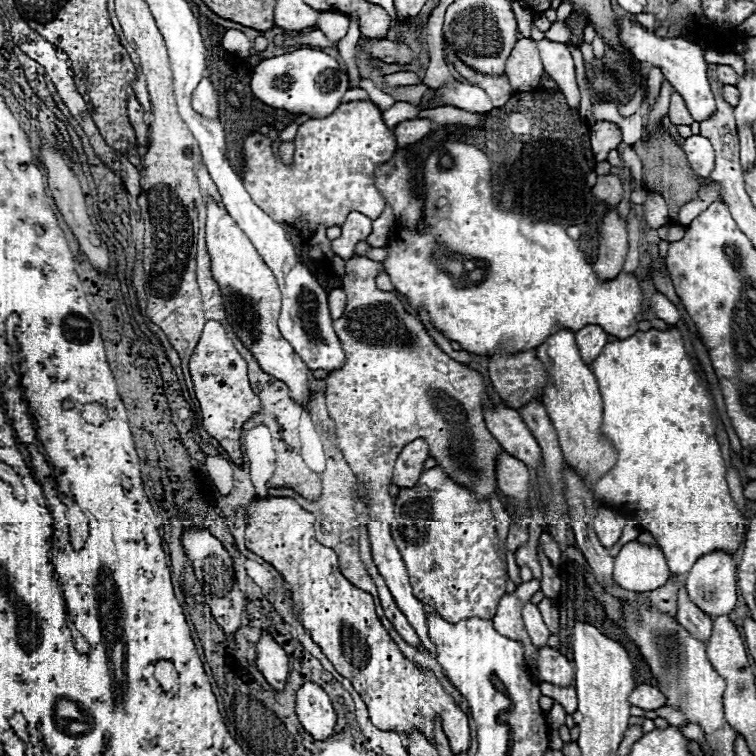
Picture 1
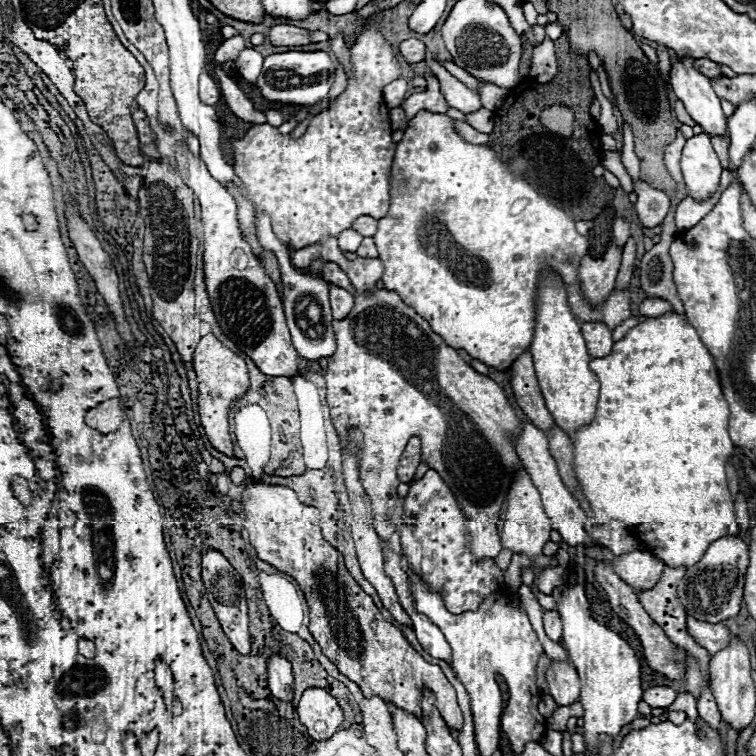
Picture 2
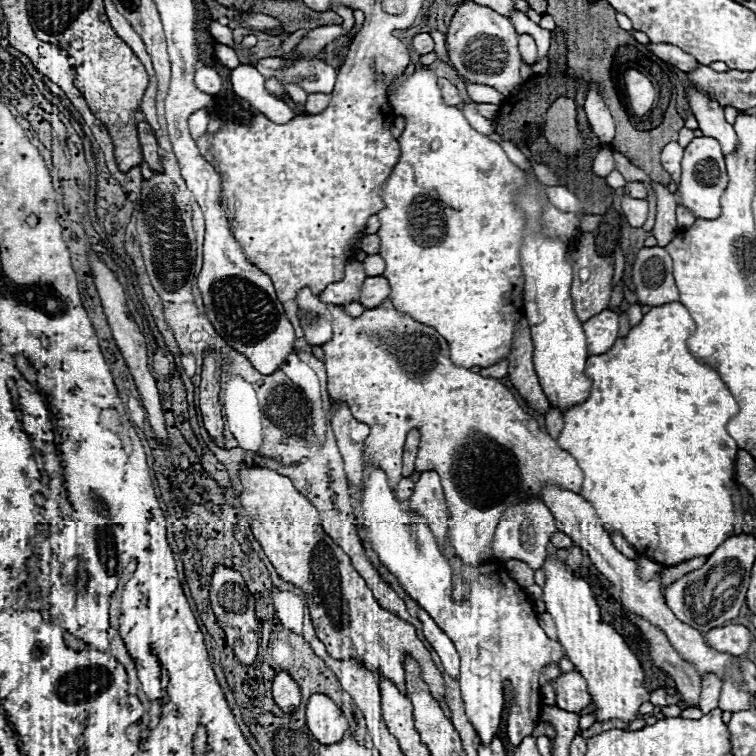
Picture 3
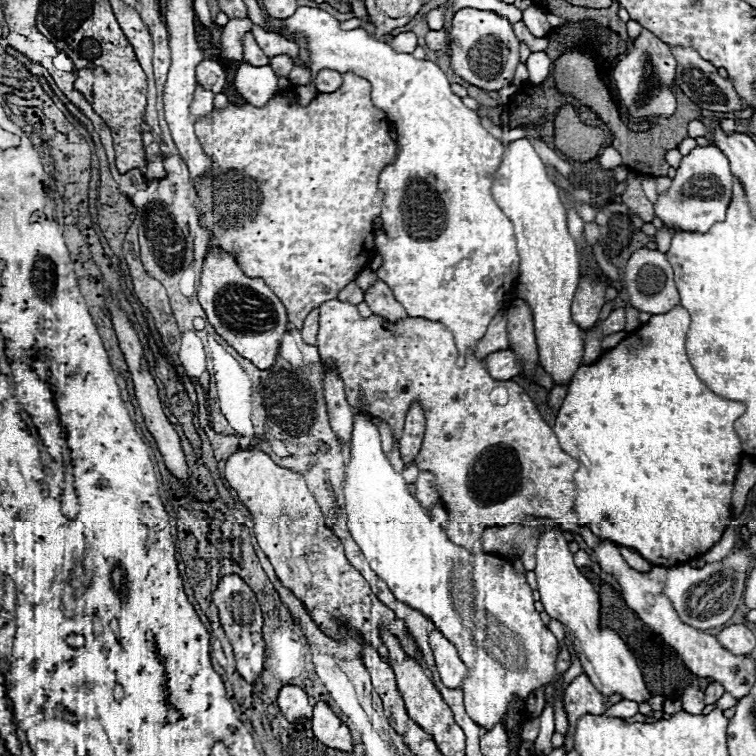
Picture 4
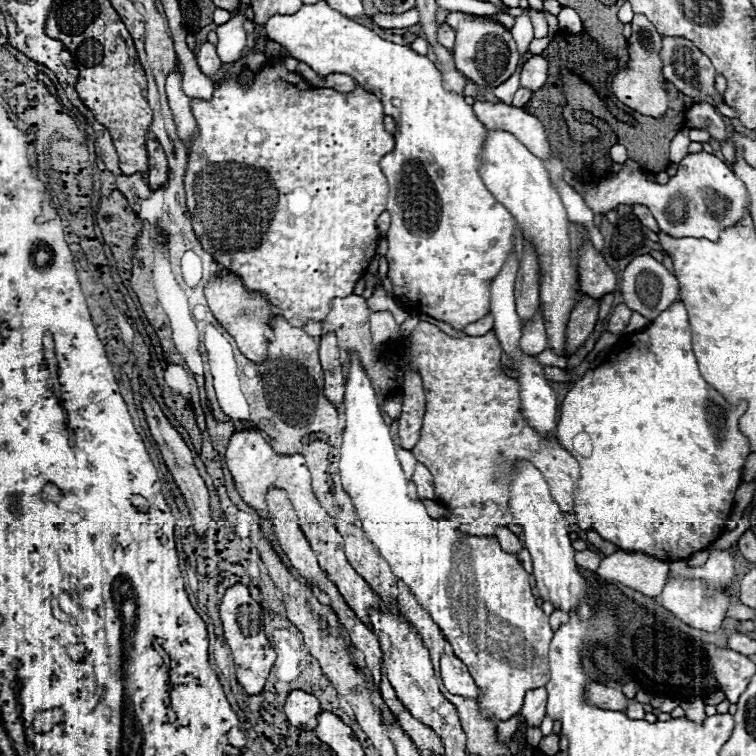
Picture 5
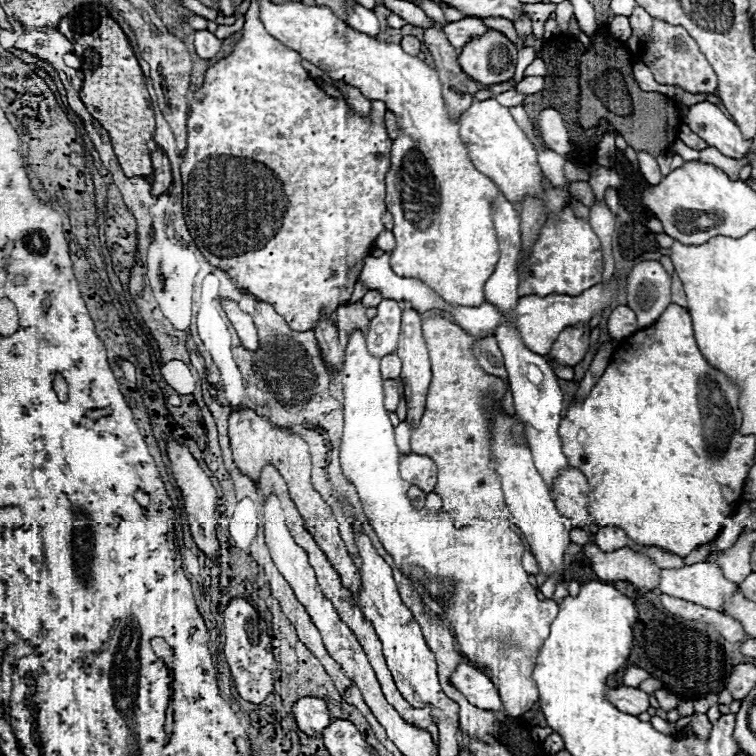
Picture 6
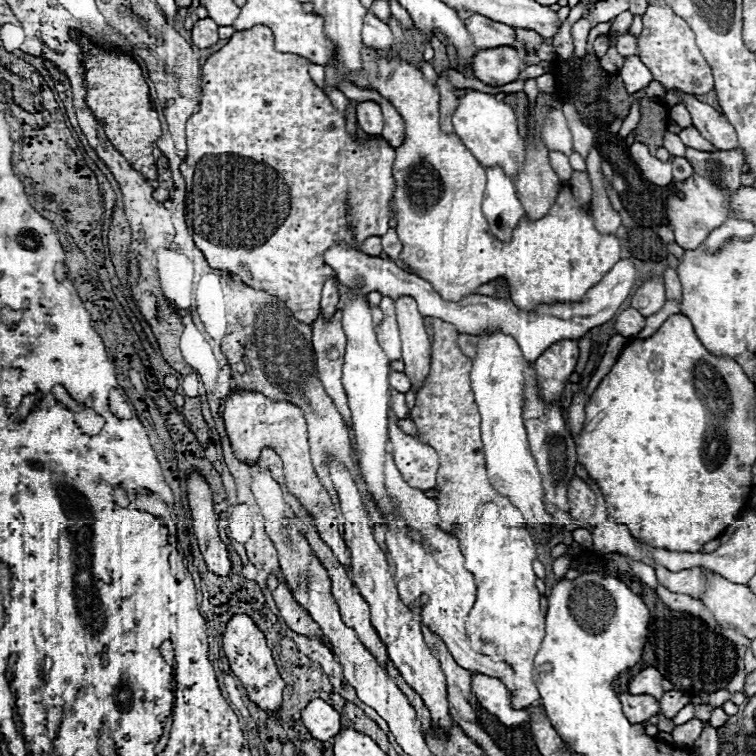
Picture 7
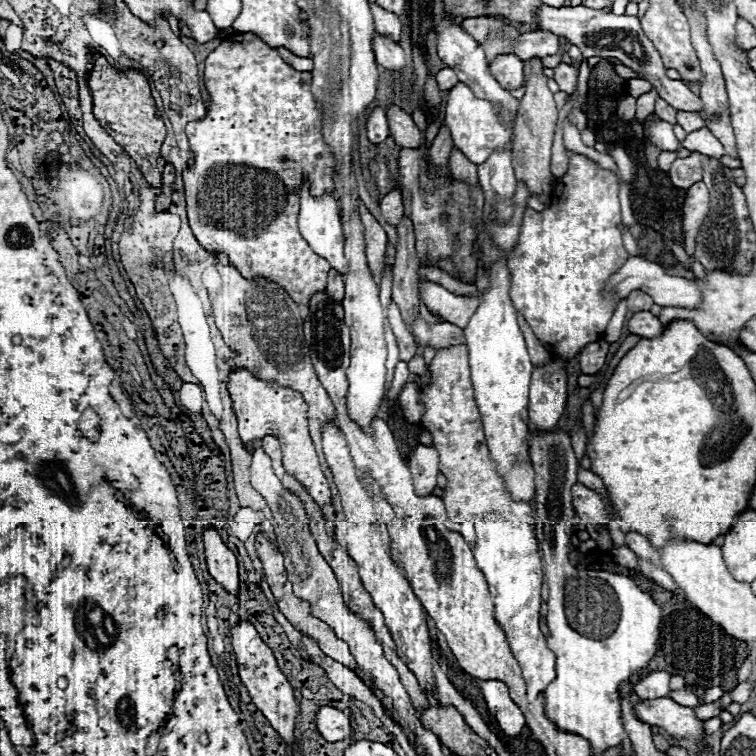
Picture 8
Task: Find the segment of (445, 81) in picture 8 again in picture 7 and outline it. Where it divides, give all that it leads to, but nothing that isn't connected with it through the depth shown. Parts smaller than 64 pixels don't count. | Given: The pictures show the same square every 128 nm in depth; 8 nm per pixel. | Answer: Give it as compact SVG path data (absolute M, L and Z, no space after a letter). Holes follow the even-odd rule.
M450 70L446 72L446 76L450 76L450 82L456 86L456 88L472 88L472 90L478 90L478 92L490 92L492 88L488 88L486 84L482 84L480 80L476 78L466 78L462 76L458 70Z

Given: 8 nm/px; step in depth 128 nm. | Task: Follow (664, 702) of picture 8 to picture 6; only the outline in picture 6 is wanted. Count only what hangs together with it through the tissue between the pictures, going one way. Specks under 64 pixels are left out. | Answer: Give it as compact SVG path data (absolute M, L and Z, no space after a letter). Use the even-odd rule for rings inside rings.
M618 686L618 688L612 688L606 692L606 698L622 712L628 712L628 714L642 714L648 710L648 694L638 690L638 688L630 688L630 686Z

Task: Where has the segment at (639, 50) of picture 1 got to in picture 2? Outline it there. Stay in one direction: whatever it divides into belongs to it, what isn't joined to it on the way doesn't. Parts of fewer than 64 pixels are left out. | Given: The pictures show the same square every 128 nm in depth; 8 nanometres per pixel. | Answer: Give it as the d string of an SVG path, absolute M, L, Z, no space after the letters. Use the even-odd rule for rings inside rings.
M690 54L672 58L672 90L682 100L684 108L696 124L708 134L726 132L726 116L720 108L720 98L712 90L710 80L694 68L694 58Z

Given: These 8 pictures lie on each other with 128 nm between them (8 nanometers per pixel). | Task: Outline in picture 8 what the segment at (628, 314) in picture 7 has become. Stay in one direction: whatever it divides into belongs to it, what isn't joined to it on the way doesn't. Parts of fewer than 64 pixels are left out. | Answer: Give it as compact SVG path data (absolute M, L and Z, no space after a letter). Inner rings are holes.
M634 312L628 318L628 332L630 334L638 334L642 338L654 338L658 334L662 334L664 324L650 312Z

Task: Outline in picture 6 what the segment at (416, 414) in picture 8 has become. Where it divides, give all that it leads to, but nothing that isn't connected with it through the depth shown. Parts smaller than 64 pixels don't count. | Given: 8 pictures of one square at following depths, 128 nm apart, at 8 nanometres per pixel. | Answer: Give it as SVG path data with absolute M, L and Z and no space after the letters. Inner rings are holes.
M384 380L384 406L388 412L394 412L400 400L398 382L396 380Z

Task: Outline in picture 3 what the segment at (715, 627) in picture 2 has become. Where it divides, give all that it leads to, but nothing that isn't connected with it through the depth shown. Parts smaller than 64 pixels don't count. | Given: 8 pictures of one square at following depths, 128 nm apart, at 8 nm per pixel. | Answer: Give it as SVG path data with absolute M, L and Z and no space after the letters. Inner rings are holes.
M720 626L720 628L712 628L704 634L704 640L710 648L724 652L724 654L732 654L732 656L740 656L746 654L748 646L750 646L750 632L746 626Z

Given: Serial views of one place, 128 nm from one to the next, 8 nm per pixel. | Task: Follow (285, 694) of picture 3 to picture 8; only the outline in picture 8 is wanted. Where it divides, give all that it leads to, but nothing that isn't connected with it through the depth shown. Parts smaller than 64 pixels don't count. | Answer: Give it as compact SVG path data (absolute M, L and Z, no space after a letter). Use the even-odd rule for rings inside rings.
M320 706L320 710L316 712L316 728L326 742L340 742L352 738L348 716L332 706Z

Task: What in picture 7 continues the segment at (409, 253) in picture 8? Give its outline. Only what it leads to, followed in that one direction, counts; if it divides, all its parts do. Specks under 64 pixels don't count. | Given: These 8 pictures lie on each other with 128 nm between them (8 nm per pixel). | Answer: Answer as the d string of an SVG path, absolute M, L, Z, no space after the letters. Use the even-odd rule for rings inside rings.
M410 296L396 300L396 316L402 338L404 374L410 378L412 390L418 392L430 374L430 342L424 330L424 316Z

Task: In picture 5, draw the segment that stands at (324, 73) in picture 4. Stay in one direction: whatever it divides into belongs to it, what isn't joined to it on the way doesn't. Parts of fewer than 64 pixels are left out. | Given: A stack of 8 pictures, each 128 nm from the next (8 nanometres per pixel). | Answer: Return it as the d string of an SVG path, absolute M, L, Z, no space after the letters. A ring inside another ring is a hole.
M328 74L324 80L326 88L332 88L336 92L352 92L356 88L356 80L348 74Z

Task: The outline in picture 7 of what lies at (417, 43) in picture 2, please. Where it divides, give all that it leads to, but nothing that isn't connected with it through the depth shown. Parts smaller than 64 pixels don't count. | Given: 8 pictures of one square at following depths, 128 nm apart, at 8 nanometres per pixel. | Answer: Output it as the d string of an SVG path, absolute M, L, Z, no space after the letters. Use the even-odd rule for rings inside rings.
M472 14L464 20L466 30L472 36L472 44L476 48L498 48L498 46L514 46L516 50L524 50L524 46L520 42L514 40L514 28L506 26L506 24L498 24L492 22L490 18Z

